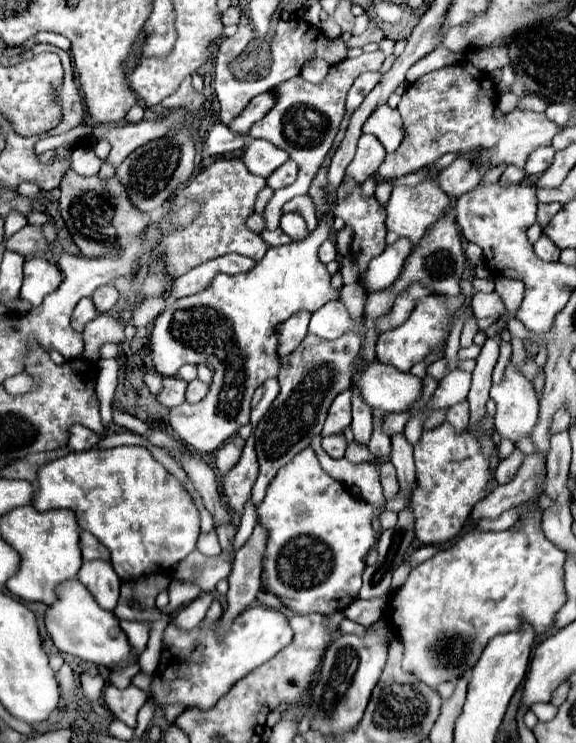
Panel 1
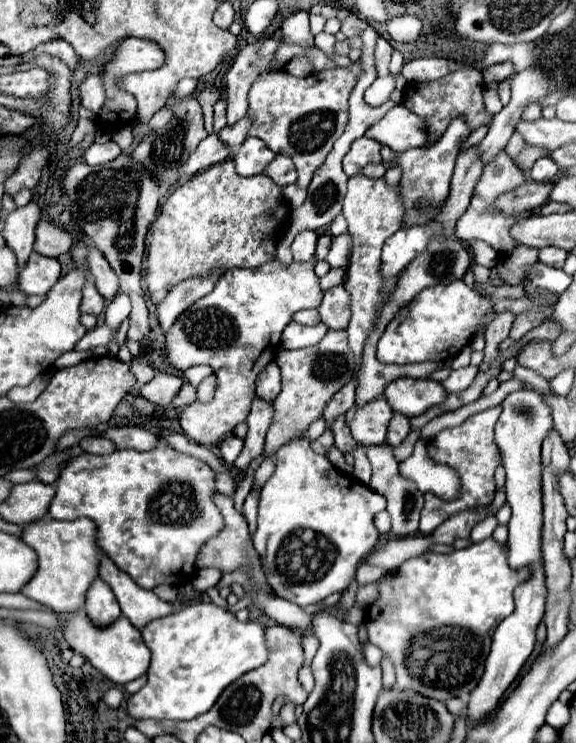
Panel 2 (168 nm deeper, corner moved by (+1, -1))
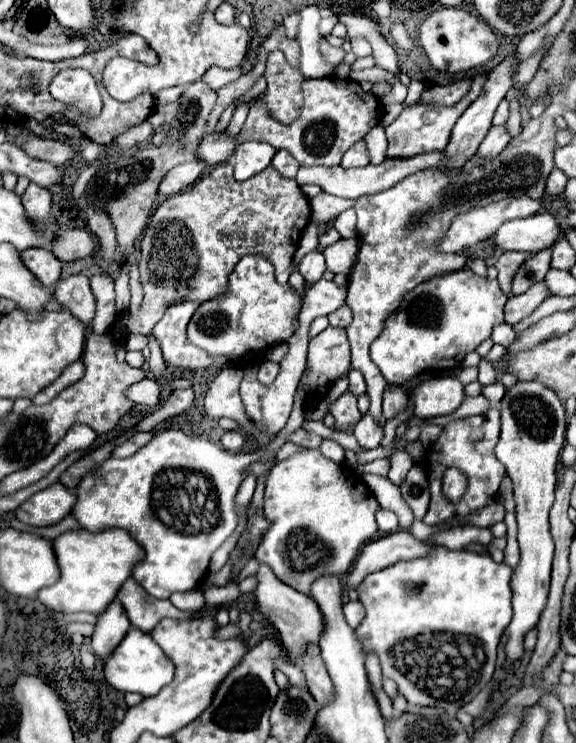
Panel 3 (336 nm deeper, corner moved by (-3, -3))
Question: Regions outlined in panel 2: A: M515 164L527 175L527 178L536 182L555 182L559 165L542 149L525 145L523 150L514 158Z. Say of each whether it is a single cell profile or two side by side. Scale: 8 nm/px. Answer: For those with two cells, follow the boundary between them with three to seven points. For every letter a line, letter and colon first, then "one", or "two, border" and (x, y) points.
A: two, border (546, 155), (539, 157), (531, 165), (527, 175)

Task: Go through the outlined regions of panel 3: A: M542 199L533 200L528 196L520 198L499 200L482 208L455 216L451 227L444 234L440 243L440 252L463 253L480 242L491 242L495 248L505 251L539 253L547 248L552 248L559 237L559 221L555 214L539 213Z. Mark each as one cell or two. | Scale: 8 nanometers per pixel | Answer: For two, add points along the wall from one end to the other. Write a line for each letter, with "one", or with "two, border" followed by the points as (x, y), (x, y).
A: two, border (538, 213), (505, 221), (487, 241)

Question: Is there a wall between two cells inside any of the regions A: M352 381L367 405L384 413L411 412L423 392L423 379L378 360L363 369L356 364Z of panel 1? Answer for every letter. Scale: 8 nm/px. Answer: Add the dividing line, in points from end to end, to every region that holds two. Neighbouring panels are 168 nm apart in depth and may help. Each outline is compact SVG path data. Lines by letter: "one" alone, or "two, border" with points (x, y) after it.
A: one

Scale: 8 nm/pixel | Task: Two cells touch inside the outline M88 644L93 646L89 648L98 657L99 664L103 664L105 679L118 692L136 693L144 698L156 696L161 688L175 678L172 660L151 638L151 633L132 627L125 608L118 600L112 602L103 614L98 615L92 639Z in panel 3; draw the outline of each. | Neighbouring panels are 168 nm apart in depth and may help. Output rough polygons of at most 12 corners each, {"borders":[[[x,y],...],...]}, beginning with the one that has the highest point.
{"borders":[[[121,602],[98,615],[90,650],[103,664],[132,629]],[[137,627],[103,663],[112,688],[156,696],[172,660]]]}

